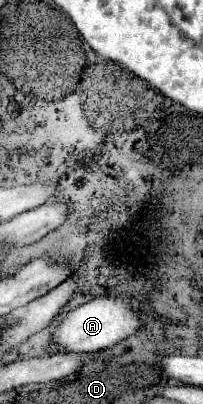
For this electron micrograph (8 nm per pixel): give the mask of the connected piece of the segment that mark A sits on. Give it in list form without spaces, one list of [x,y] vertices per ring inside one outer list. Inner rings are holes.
[[[100,297],[100,299],[92,299],[72,311],[68,311],[64,315],[64,319],[58,323],[58,327],[52,333],[50,345],[56,347],[58,351],[100,351],[106,349],[114,343],[118,343],[120,339],[132,335],[138,329],[138,317],[136,313],[130,309],[128,299],[120,299],[120,297]]]

